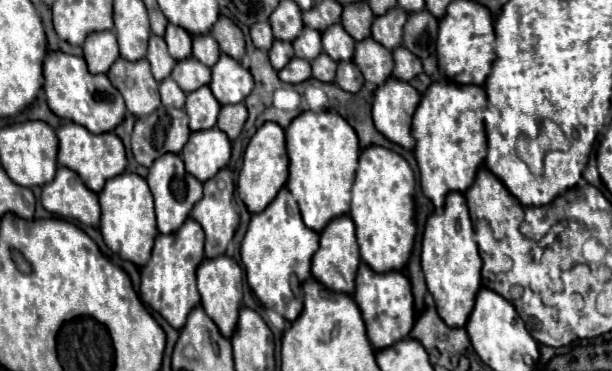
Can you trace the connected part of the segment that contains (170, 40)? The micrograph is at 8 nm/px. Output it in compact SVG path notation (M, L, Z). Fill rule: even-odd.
M168 24L164 38L168 44L168 52L174 60L184 60L192 54L192 36L184 28L176 24Z

